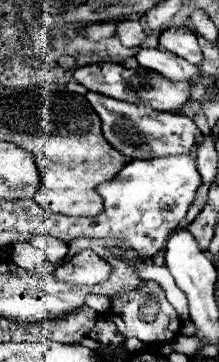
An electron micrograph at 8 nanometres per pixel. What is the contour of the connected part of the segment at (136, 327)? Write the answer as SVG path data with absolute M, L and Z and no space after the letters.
M156 288L156 292L154 292L154 296L156 296L156 300L158 300L158 304L160 304L160 312L158 312L158 316L152 320L152 322L144 322L144 320L126 320L126 322L122 322L120 324L120 318L122 316L114 316L112 314L112 318L114 320L118 320L118 330L122 332L122 336L126 336L126 338L130 338L130 336L136 336L136 338L140 338L142 342L146 342L146 344L166 344L166 340L172 340L176 334L180 334L178 330L178 326L180 326L180 318L178 318L178 314L174 312L174 308L166 302L166 298L164 298L164 292L160 290L160 288Z

